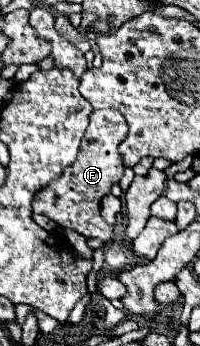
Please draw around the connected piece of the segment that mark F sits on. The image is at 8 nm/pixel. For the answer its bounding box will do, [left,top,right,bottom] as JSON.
[33,109,127,243]

